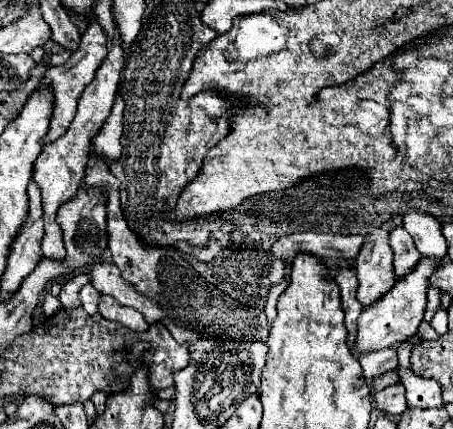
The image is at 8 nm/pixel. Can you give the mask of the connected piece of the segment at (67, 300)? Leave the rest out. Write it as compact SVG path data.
M75 275L75 279L69 279L65 285L63 285L63 289L61 289L61 293L59 293L59 301L61 301L61 305L65 307L65 309L71 309L71 307L77 307L77 301L79 301L79 289L85 285L85 283L89 283L89 277L87 275Z

